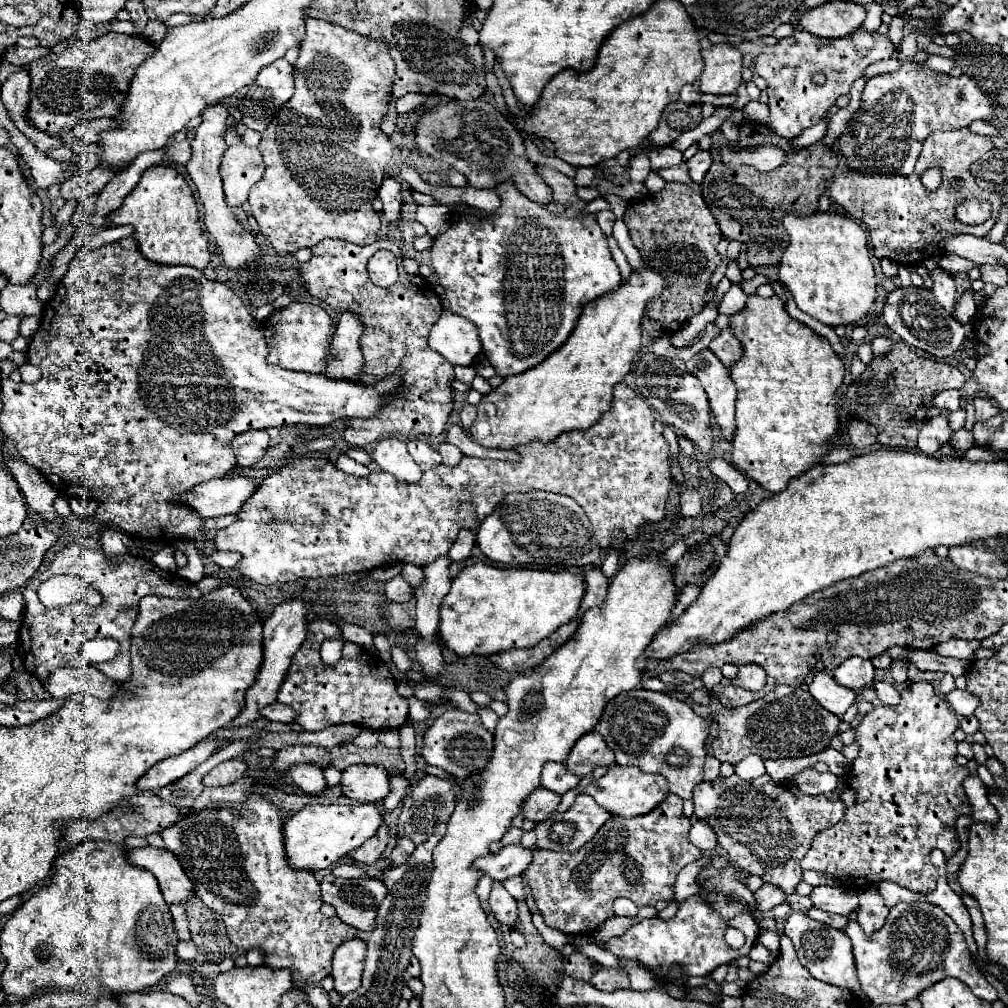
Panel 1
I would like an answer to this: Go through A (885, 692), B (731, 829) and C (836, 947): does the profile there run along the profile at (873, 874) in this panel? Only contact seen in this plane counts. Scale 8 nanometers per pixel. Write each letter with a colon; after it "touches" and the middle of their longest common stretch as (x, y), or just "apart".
A: touches (889, 705)
B: touches (815, 837)
C: apart

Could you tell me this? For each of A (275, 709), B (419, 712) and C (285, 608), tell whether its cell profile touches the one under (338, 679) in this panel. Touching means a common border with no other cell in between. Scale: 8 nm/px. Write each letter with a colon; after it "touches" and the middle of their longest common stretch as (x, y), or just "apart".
A: touches (291, 708)
B: touches (408, 708)
C: touches (291, 661)

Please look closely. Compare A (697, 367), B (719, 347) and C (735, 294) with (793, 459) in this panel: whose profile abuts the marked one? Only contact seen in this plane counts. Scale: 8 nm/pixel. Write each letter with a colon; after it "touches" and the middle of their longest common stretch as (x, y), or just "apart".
A: touches (734, 404)
B: touches (739, 342)
C: touches (740, 310)

